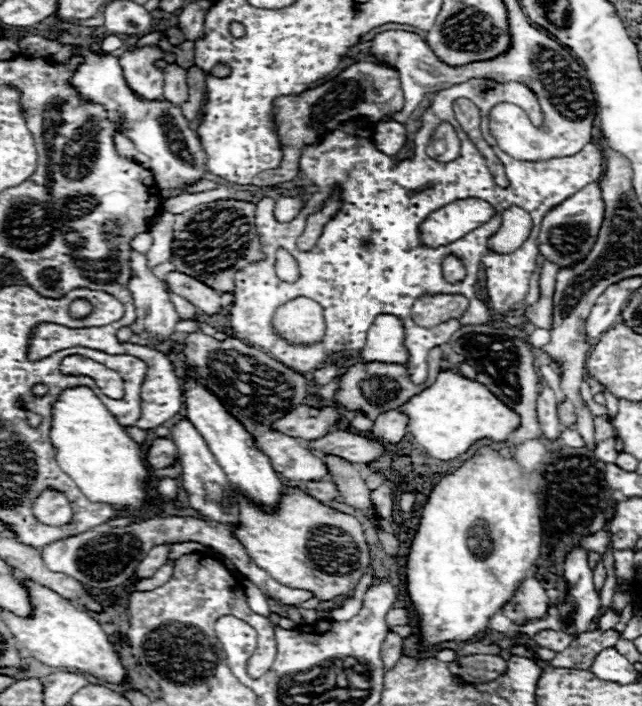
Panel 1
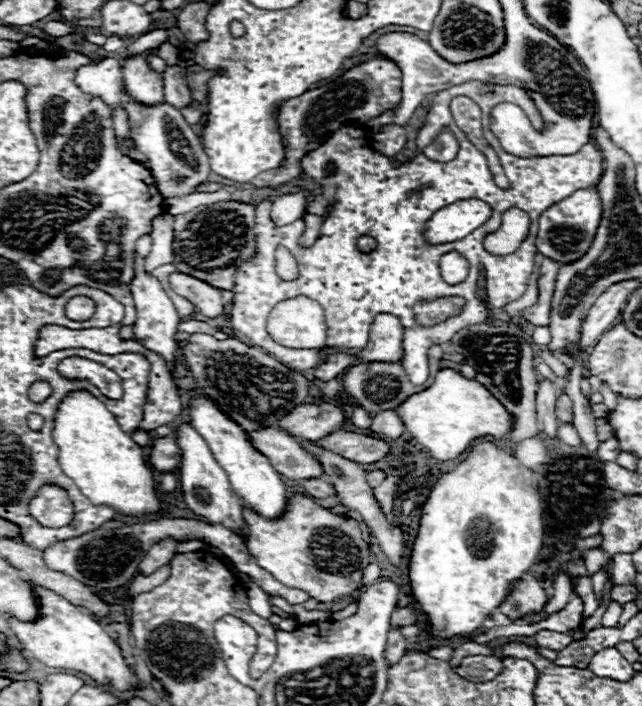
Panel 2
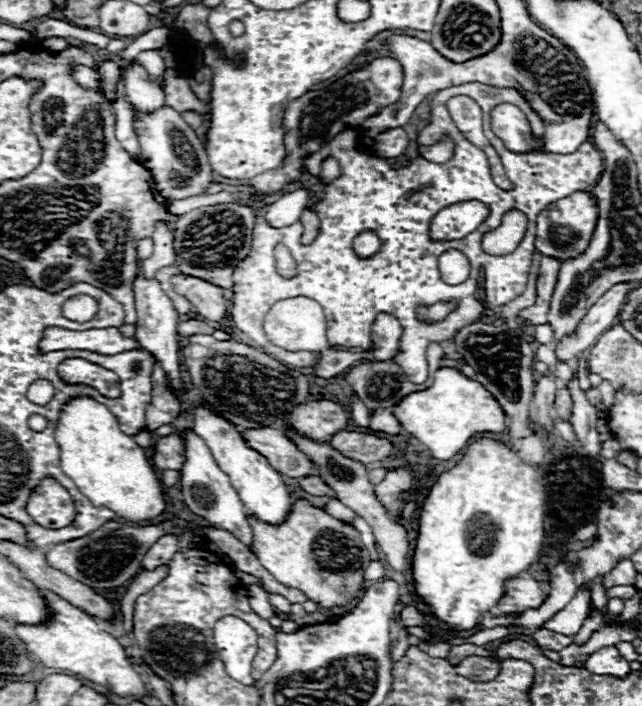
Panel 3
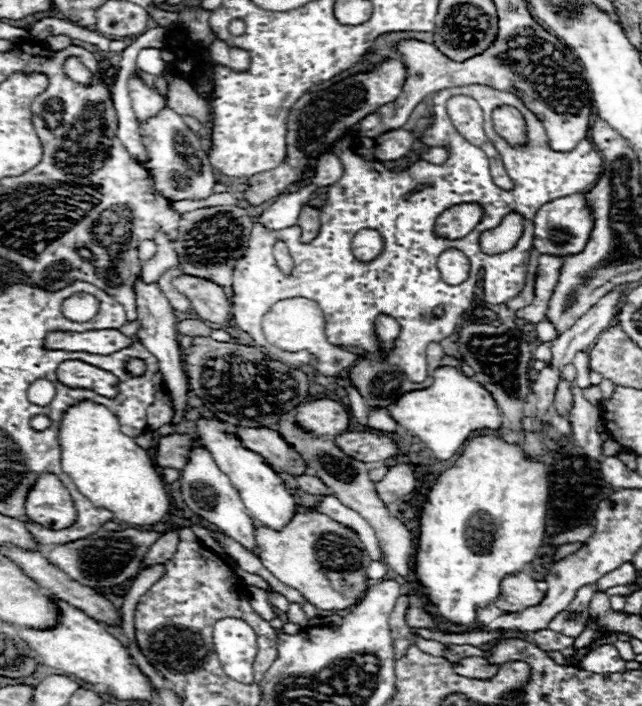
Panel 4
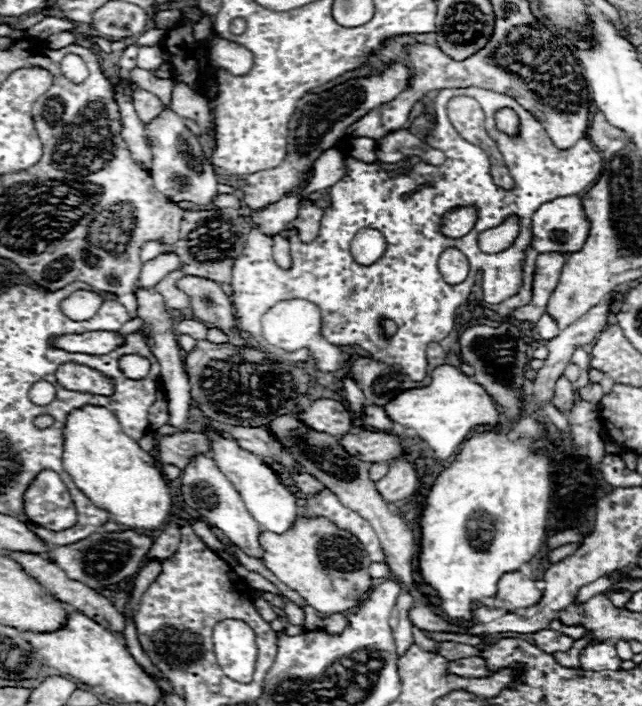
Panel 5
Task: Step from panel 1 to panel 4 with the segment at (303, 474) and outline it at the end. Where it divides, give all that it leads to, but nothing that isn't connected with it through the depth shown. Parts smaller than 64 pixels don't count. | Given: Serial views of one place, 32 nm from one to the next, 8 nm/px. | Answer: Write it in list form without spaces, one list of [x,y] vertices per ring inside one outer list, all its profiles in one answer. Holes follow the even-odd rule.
[[[234,428],[238,438],[248,450],[266,458],[266,462],[276,472],[286,472],[290,476],[306,474],[308,466],[302,456],[272,428]]]

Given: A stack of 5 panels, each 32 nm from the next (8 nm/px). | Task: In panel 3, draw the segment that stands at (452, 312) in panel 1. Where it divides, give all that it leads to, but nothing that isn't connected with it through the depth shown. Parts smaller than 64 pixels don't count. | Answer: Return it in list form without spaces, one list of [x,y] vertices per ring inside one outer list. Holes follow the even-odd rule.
[[[436,302],[432,306],[420,306],[416,308],[418,320],[422,322],[436,322],[448,316],[448,312],[454,308],[454,302]]]

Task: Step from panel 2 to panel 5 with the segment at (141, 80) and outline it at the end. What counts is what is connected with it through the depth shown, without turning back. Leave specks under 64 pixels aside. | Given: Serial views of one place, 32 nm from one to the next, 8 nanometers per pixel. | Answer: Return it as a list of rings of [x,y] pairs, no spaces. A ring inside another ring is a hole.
[[[130,82],[130,86],[132,86],[132,102],[134,102],[134,110],[136,110],[136,114],[138,114],[138,118],[142,120],[142,122],[148,122],[148,120],[152,120],[152,118],[156,118],[162,110],[164,110],[164,104],[162,104],[162,100],[158,98],[158,96],[154,96],[152,92],[148,92],[148,90],[142,90],[136,82]]]

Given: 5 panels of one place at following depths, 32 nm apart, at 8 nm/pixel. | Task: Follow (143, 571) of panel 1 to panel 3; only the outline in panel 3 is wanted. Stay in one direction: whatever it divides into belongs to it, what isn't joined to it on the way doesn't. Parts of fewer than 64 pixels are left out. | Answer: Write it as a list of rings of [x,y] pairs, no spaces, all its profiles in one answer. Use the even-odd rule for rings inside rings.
[[[164,536],[164,540],[158,540],[150,550],[148,550],[148,556],[144,556],[140,568],[142,570],[154,570],[166,562],[172,560],[172,556],[176,554],[178,550],[178,540],[176,536]]]

